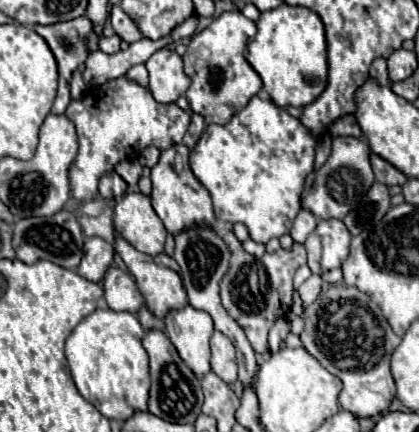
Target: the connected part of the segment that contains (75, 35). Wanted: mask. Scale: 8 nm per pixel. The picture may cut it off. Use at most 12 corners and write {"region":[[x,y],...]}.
{"region":[[86,16],[34,26],[58,62],[58,96],[52,112],[70,104],[72,72],[88,54]]}

